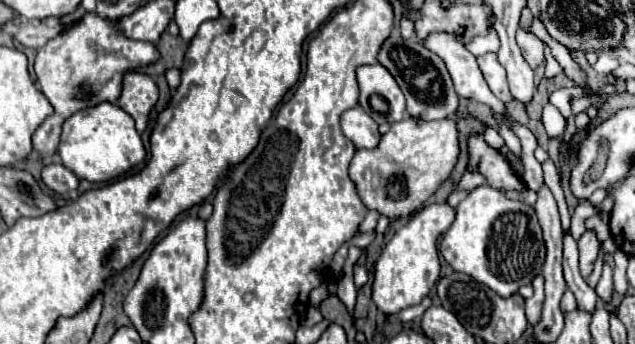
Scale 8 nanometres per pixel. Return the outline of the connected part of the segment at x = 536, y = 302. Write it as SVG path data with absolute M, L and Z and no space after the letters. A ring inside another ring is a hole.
M542 276L534 278L532 288L534 288L534 296L530 300L526 300L526 318L528 318L528 322L532 326L536 326L540 322L542 304L544 304L544 282L542 282Z

